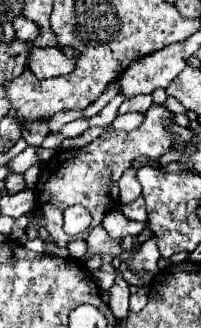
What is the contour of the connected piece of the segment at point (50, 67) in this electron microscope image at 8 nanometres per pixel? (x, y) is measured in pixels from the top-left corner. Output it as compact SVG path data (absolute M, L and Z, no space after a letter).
M34 48L28 66L32 74L40 80L66 76L76 68L74 60L66 58L58 48Z

